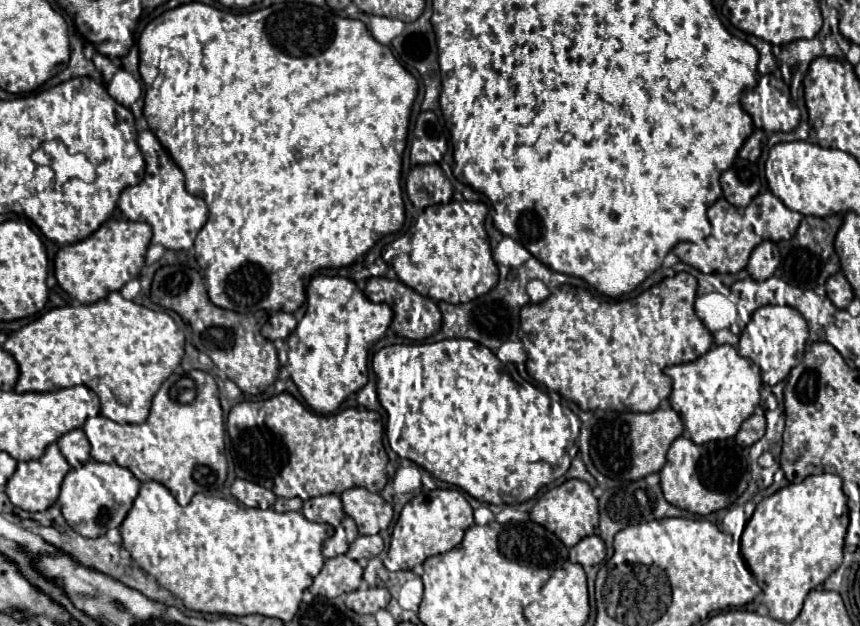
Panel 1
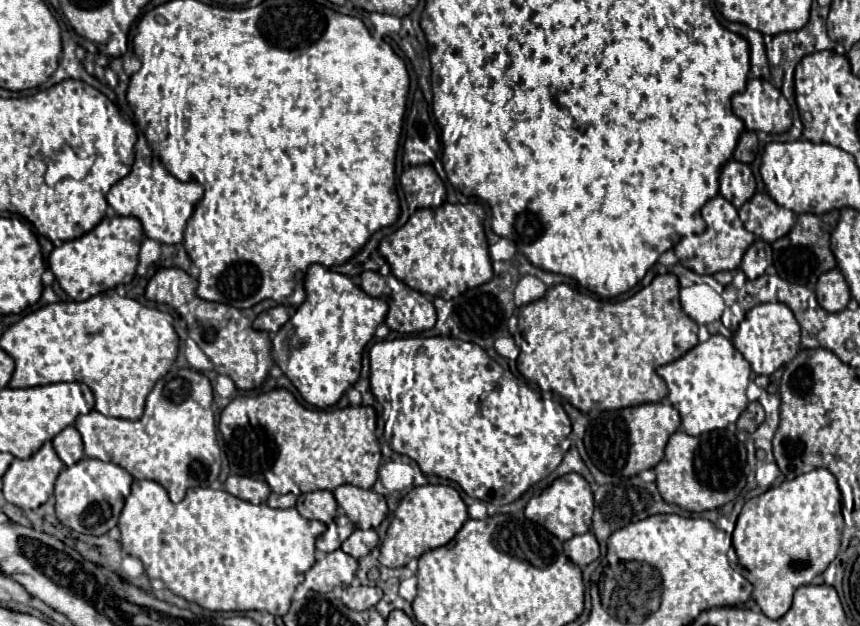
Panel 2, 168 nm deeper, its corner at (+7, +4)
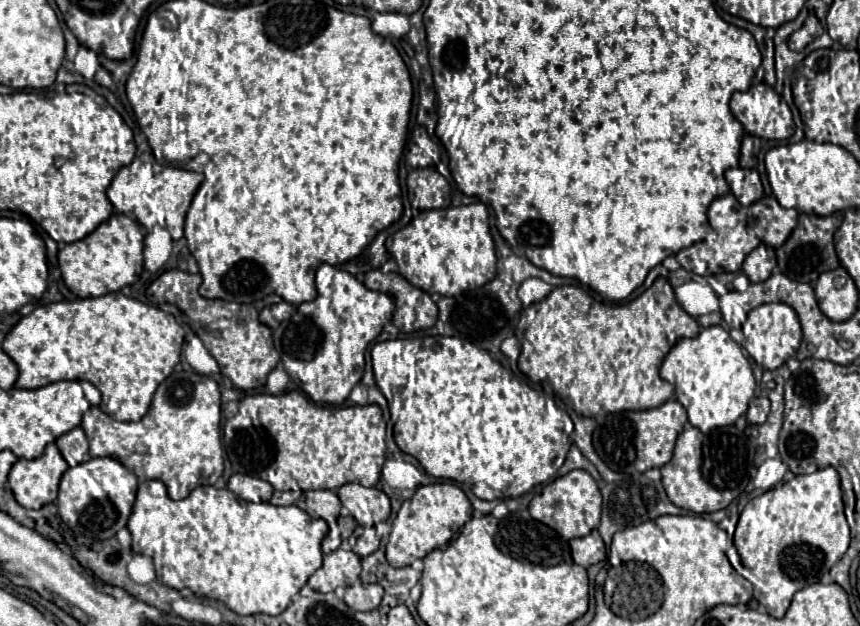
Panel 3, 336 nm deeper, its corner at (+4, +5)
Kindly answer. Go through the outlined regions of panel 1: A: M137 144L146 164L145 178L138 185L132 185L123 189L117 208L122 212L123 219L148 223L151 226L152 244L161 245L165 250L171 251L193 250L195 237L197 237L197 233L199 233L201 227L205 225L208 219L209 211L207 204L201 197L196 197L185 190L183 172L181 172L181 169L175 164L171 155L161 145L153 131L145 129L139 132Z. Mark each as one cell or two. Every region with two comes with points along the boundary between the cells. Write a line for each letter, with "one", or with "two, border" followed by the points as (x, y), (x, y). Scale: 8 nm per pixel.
A: one

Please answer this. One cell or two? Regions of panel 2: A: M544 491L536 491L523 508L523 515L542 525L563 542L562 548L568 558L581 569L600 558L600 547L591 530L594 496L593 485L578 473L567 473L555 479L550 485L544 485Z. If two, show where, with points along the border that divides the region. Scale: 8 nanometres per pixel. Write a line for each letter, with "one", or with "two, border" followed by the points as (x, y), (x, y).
A: two, border (591, 530), (576, 534), (563, 542)

